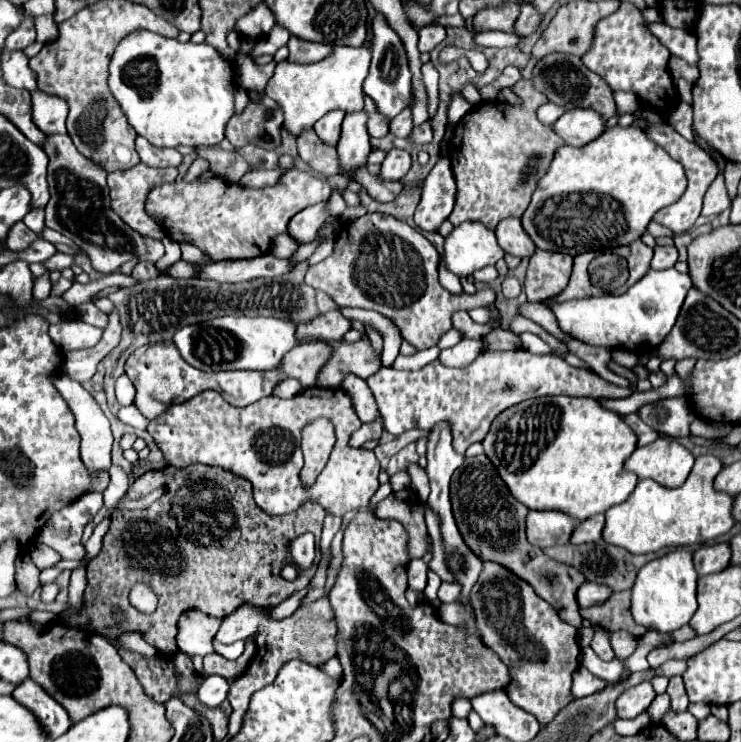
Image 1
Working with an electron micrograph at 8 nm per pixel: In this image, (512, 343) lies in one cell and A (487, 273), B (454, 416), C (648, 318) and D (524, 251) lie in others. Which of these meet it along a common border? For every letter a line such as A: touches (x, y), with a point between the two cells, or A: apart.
A: apart
B: touches (503, 350)
C: apart
D: apart

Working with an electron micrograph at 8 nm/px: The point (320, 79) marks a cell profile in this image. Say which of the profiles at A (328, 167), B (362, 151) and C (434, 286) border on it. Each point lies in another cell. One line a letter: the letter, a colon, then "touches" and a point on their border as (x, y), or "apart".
A: touches (304, 131)
B: touches (354, 112)
C: apart

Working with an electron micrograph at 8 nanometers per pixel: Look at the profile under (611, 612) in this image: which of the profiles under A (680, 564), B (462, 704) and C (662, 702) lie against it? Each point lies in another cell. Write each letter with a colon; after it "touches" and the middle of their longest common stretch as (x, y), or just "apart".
A: touches (631, 613)
B: apart
C: apart

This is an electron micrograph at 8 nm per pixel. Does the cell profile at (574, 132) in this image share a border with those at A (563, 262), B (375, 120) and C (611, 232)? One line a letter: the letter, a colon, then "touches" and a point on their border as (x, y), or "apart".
A: apart
B: apart
C: touches (586, 143)

